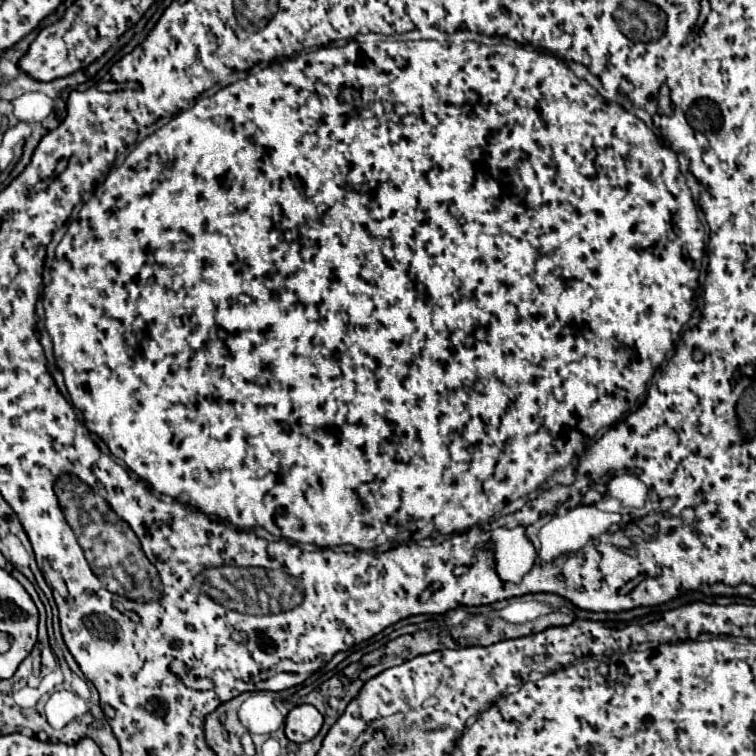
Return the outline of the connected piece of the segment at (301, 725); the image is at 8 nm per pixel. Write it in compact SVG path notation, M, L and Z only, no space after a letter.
M298 705L286 717L286 737L294 743L306 743L318 735L322 715L312 705Z

